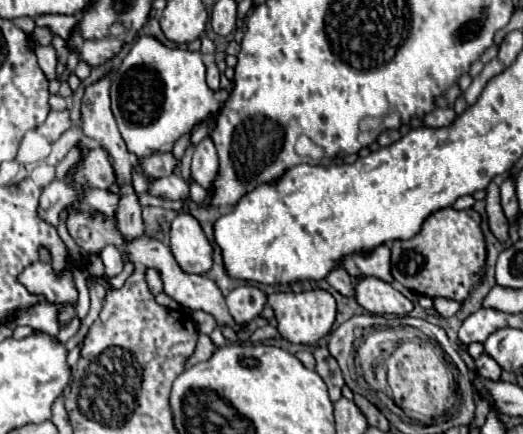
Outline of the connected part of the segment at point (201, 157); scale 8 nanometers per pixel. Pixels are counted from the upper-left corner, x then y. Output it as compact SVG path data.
M207 136L195 146L195 154L193 154L193 162L191 162L191 178L197 184L201 184L203 188L209 188L217 170L219 170L217 150L215 150L213 140Z

